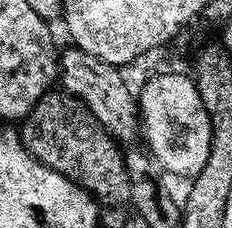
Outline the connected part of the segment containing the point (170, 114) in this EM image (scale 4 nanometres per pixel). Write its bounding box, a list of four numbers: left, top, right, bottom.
[138,74,212,180]

